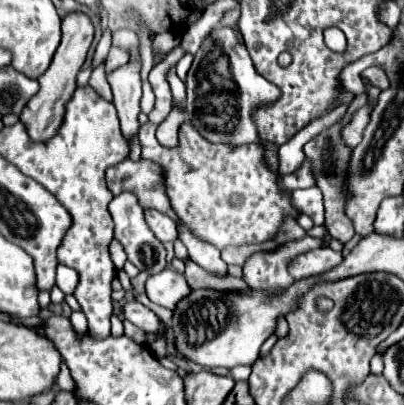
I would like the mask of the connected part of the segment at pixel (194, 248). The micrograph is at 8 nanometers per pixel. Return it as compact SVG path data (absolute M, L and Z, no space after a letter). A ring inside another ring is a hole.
M182 227L182 235L180 235L182 243L188 249L188 255L192 261L200 263L200 267L204 271L210 271L212 275L226 275L228 273L228 265L220 259L220 251L200 239L196 239L186 227Z

